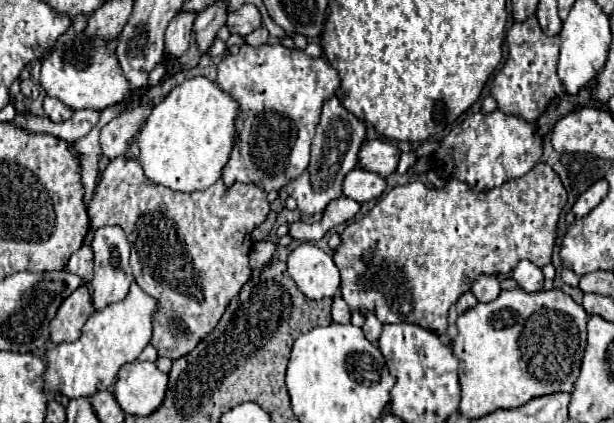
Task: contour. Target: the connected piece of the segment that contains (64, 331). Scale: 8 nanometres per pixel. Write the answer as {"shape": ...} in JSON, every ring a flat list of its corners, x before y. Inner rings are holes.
{"shape":[[89,285,77,287,59,307,55,319,51,321,51,341,63,343,63,341,75,341,81,335,83,325,87,319,95,313,95,307,91,303,91,291]]}

